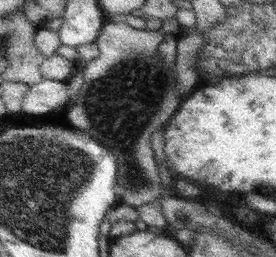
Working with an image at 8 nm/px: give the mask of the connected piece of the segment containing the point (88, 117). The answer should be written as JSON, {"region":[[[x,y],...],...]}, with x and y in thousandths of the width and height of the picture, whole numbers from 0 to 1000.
{"region":[[[384,86],[370,136],[362,136],[362,152],[348,163],[359,214],[344,226],[344,233],[322,237],[315,253],[290,249],[290,276],[304,288],[304,327],[297,327],[283,366],[261,397],[261,416],[246,428],[246,436],[239,436],[236,475],[257,498],[297,502],[304,514],[341,529],[341,537],[351,537],[377,568],[388,568],[391,584],[406,588],[406,599],[424,607],[431,630],[431,712],[424,724],[424,739],[435,755],[435,770],[428,778],[431,794],[460,798],[493,813],[518,794],[572,790],[576,798],[587,798],[605,860],[630,891],[688,887],[688,895],[710,899],[717,887],[743,887],[746,879],[739,879],[739,872],[746,872],[754,856],[761,856],[761,879],[768,879],[768,856],[783,856],[790,840],[775,840],[768,825],[754,825],[754,817],[739,809],[739,794],[725,794],[725,786],[710,786],[710,778],[688,778],[688,794],[674,794],[667,778],[645,778],[645,763],[598,755],[594,724],[587,724],[587,700],[580,700],[572,630],[565,630],[565,591],[558,591],[558,576],[551,576],[551,529],[558,529],[558,514],[580,502],[591,502],[594,514],[594,490],[601,490],[601,482],[616,482],[616,467],[630,463],[630,455],[645,447],[645,432],[652,432],[652,416],[663,409],[659,397],[667,397],[688,366],[652,366],[652,358],[645,358],[645,342],[638,342],[638,327],[645,327],[638,276],[623,272],[623,265],[609,265],[609,257],[601,257],[601,241],[594,241],[594,233],[580,226],[580,210],[572,210],[572,179],[594,163],[594,148],[601,148],[601,140],[609,140],[609,125],[601,125],[601,117],[572,113],[572,125],[547,125],[536,117],[500,117],[493,105],[457,97],[457,89],[417,93]]]}

